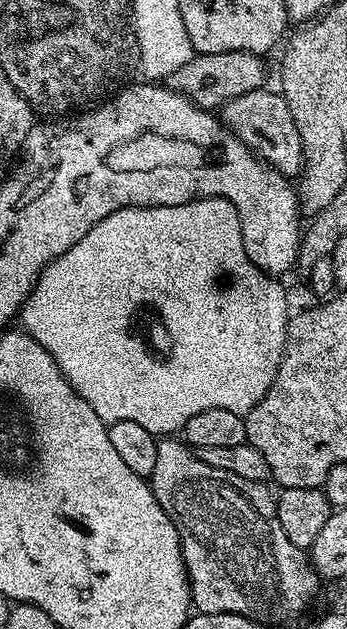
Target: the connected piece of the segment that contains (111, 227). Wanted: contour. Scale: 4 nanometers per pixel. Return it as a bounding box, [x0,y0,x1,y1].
[19,199,291,437]

